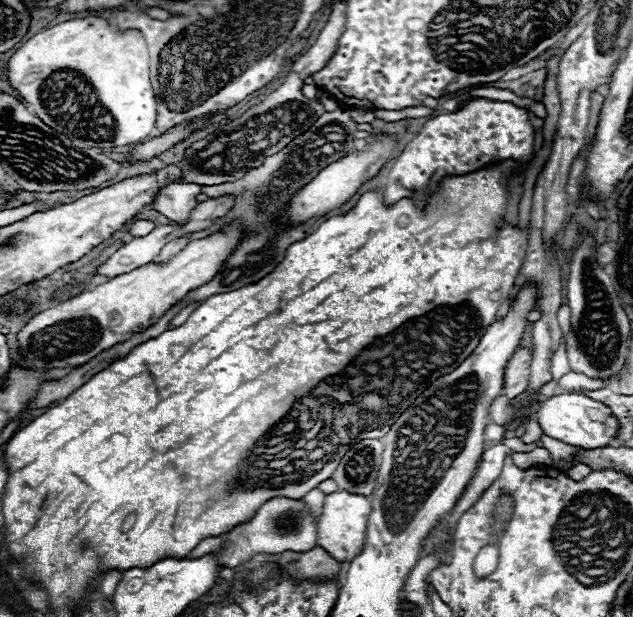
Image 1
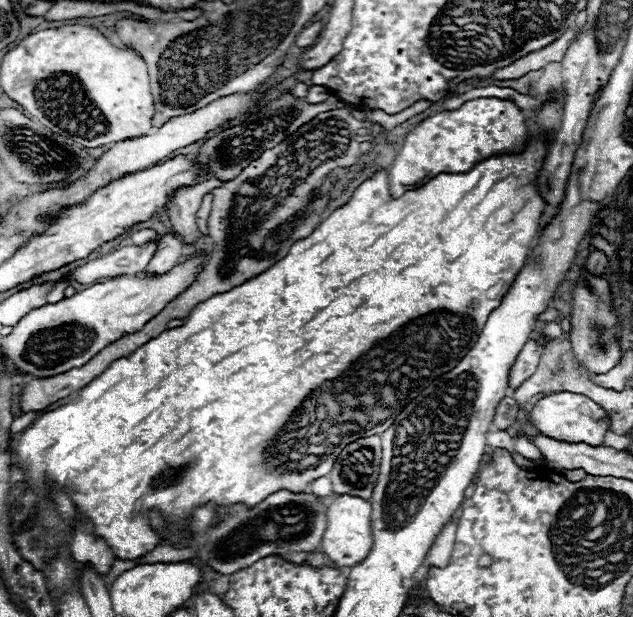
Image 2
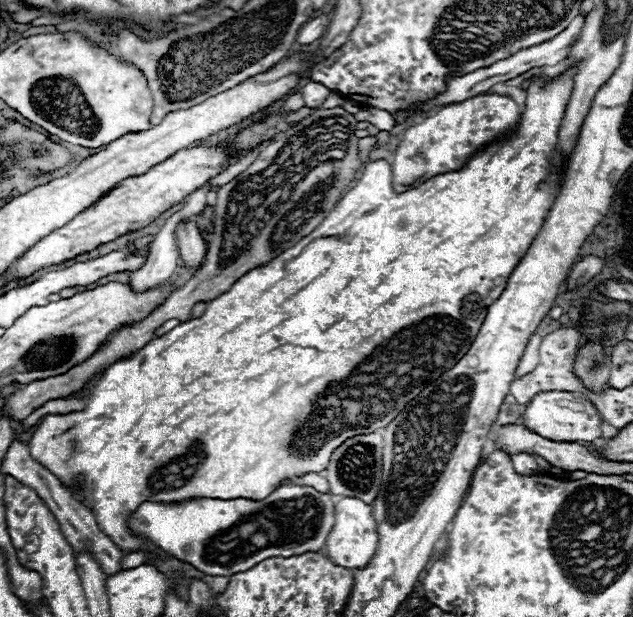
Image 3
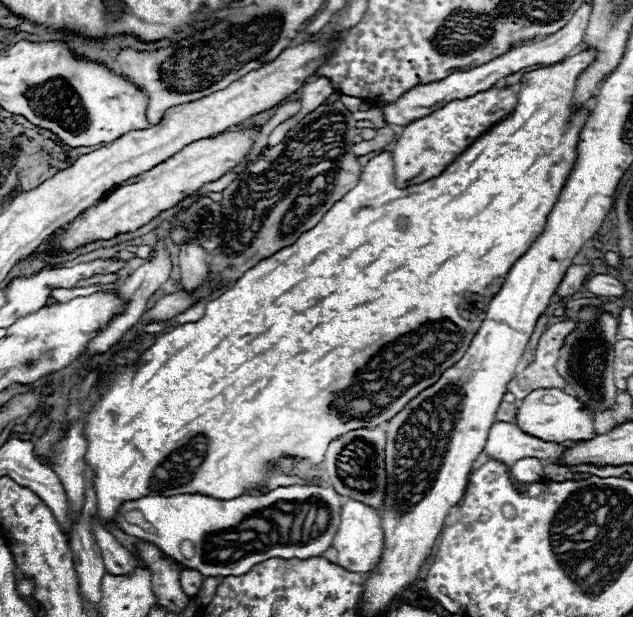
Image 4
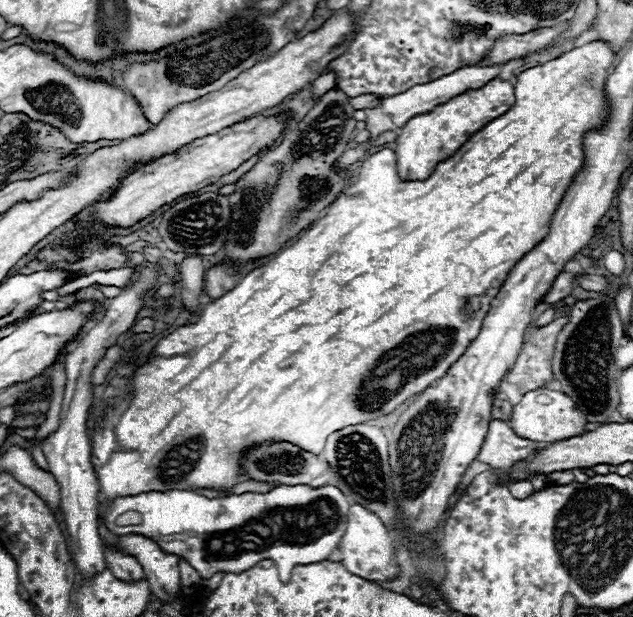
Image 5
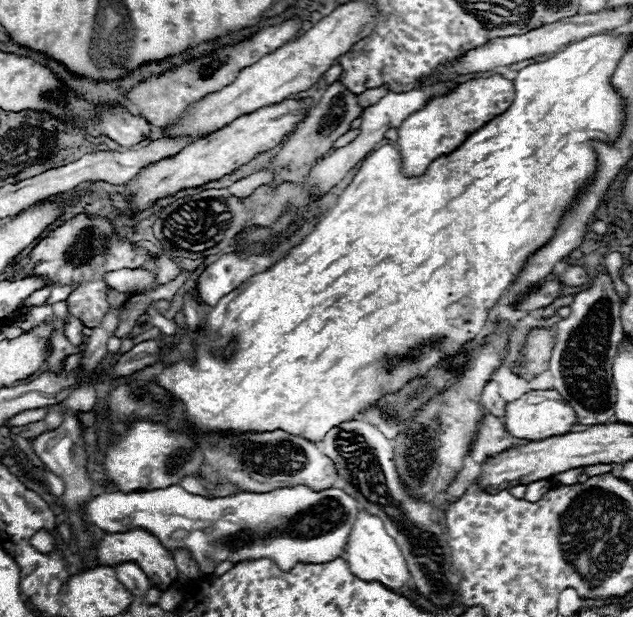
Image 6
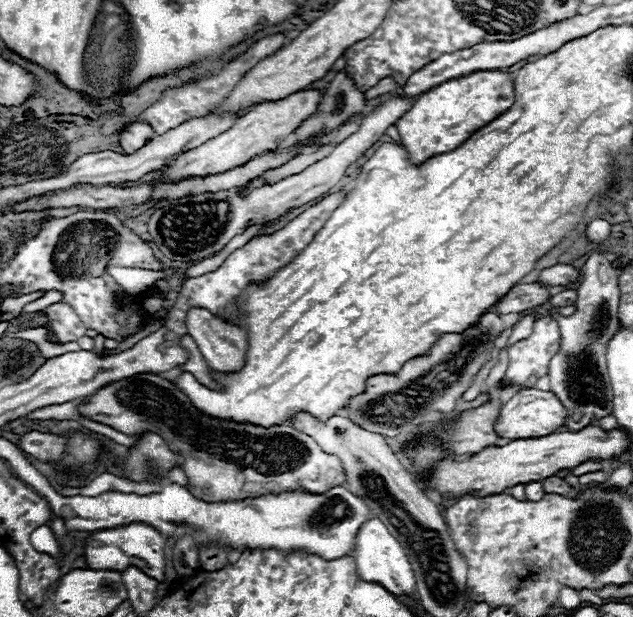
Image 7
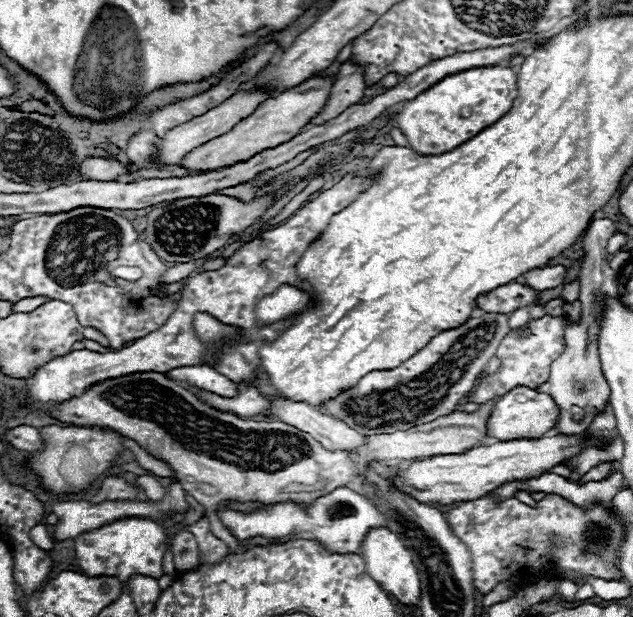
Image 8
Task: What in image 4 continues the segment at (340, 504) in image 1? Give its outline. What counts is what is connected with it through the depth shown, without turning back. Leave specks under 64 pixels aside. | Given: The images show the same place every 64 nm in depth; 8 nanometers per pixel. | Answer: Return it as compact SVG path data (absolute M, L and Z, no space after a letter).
M348 498L340 512L340 526L332 540L332 548L338 554L336 556L338 566L350 572L358 572L358 574L368 574L370 570L374 570L374 566L378 564L382 556L382 548L384 548L384 532L382 532L380 514L372 506L366 506L358 500Z

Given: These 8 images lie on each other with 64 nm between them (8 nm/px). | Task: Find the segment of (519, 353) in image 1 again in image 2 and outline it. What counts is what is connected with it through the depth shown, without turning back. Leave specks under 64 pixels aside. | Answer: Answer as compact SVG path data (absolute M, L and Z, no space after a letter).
M528 340L520 354L516 356L512 368L510 368L510 378L508 378L508 388L516 390L520 388L536 370L540 360L540 346L536 340Z

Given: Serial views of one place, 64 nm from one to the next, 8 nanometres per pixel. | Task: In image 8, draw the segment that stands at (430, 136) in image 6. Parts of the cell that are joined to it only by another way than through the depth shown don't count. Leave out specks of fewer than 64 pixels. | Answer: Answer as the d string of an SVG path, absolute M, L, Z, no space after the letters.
M506 66L472 68L472 70L464 70L464 72L452 74L452 76L446 76L432 88L418 94L414 100L404 102L402 112L396 116L396 126L402 130L402 134L408 140L408 146L416 154L420 154L420 156L442 154L442 152L448 152L448 150L464 144L466 140L476 136L480 130L494 124L502 114L506 114L512 108L514 98L516 98L516 72L514 70L510 70Z

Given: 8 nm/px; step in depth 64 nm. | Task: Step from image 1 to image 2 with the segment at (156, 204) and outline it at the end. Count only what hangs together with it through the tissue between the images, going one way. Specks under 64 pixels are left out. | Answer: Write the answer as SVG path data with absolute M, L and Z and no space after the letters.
M206 180L206 182L194 184L194 186L182 186L182 188L176 188L176 190L174 190L174 194L170 196L168 204L164 206L164 210L166 210L168 218L170 218L170 224L174 226L174 230L182 236L182 240L184 240L186 244L192 244L192 246L196 246L196 244L198 244L196 212L198 212L198 208L202 206L202 196L204 196L204 194L208 194L208 192L210 192L212 188L216 188L218 184L222 184L222 182L218 182L218 180Z

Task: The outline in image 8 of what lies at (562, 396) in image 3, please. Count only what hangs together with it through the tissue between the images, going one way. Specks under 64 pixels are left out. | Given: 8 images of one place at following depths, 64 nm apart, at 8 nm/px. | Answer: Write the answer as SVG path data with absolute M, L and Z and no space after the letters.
M518 386L508 394L504 394L494 406L494 412L490 416L490 436L498 440L518 440L518 436L538 438L556 426L558 414L560 410L550 394L544 394L526 386Z

